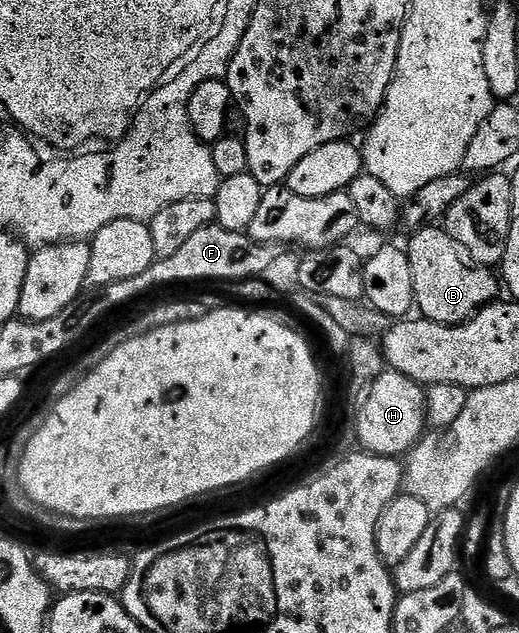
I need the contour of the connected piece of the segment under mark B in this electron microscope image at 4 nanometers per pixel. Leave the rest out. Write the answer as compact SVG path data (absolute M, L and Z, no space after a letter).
M436 225L426 226L410 238L413 239L410 240L409 246L407 245L407 253L411 264L413 301L416 309L421 309L420 317L424 321L457 326L461 322L468 322L474 314L498 297L498 275L492 269L466 264L457 243L444 229Z

